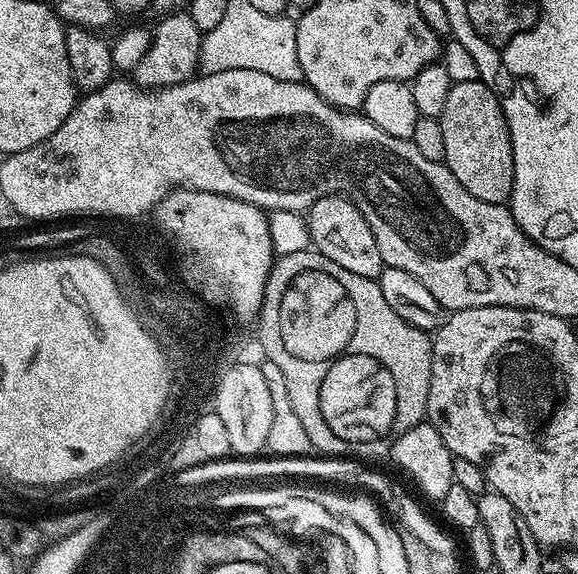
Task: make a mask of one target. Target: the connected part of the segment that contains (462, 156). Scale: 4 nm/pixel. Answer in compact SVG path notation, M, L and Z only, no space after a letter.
M478 79L451 87L439 118L446 152L443 164L483 203L505 205L513 190L515 163L507 119L491 86Z

